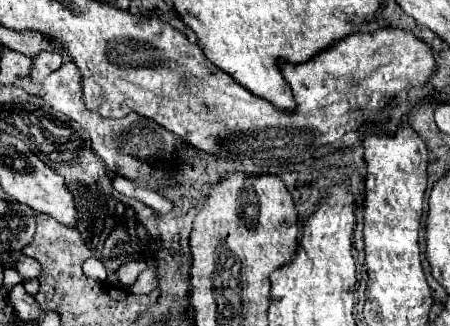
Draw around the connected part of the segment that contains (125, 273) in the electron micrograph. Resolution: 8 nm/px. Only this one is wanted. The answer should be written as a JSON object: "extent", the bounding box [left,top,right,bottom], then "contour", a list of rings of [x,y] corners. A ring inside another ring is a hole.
{"extent":[118,260,148,286],"contour":[[[131,260],[130,262],[126,262],[124,266],[118,270],[118,278],[120,278],[120,282],[124,282],[126,286],[132,286],[132,284],[136,282],[138,274],[147,267],[148,265],[144,260]]]}

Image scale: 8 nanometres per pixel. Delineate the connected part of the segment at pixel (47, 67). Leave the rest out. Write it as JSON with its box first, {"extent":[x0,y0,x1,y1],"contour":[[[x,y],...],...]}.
{"extent":[32,52,64,84],"contour":[[[40,52],[34,58],[34,68],[32,68],[32,80],[34,84],[42,84],[54,70],[62,66],[64,58],[58,52]]]}

